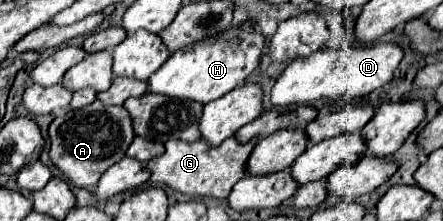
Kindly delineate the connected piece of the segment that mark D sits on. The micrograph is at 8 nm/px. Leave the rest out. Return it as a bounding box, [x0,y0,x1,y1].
[271,43,403,107]

